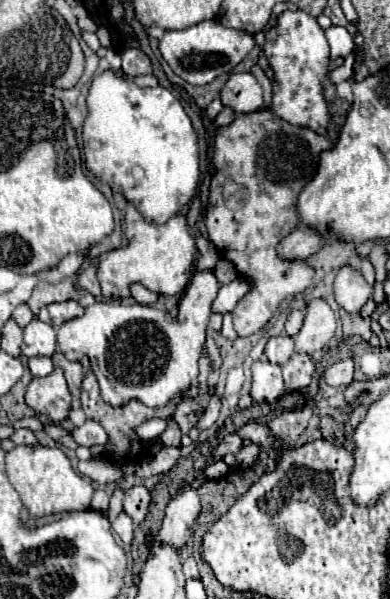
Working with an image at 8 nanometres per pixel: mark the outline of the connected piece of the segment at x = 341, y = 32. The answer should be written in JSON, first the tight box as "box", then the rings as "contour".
{"box":[326,24,354,60],"contour":[[[336,24],[328,26],[326,36],[332,36],[332,50],[330,50],[332,60],[336,60],[338,56],[346,58],[352,52],[354,40],[352,40],[352,36],[348,34],[348,30],[344,26],[336,26]]]}

